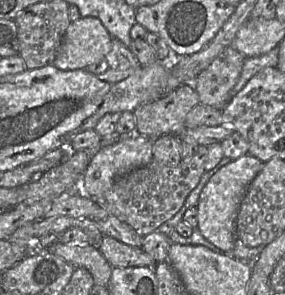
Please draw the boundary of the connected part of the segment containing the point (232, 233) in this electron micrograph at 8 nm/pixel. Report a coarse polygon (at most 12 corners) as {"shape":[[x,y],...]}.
{"shape":[[246,154],[221,167],[197,207],[200,233],[230,253],[240,203],[264,163]]}

